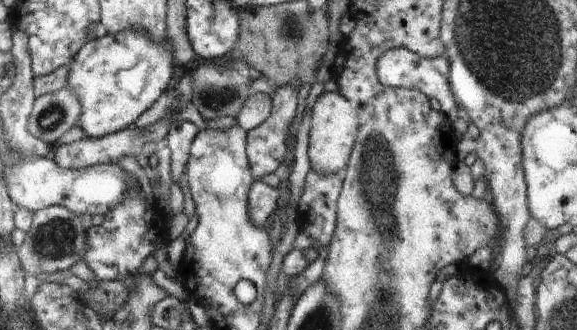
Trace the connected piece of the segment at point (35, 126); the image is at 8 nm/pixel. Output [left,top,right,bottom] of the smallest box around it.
[27,88,81,144]

